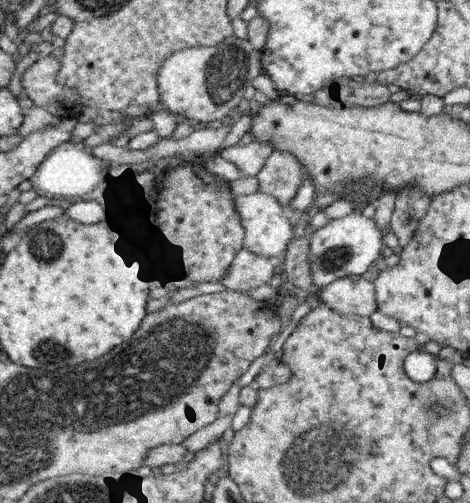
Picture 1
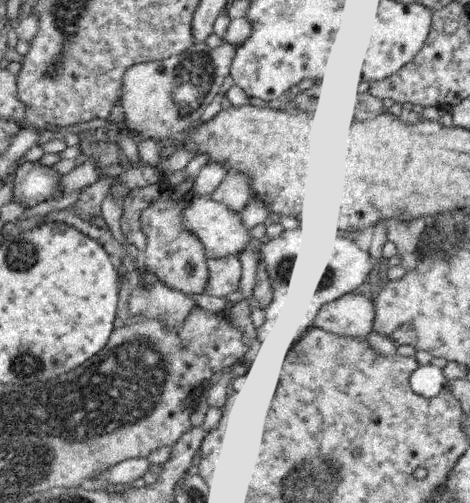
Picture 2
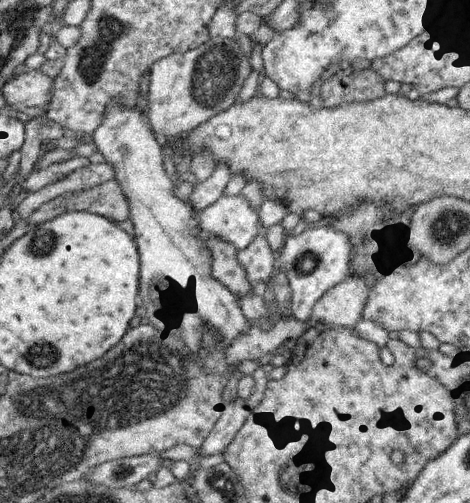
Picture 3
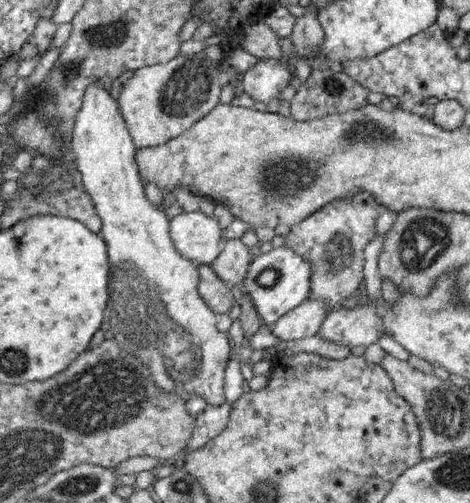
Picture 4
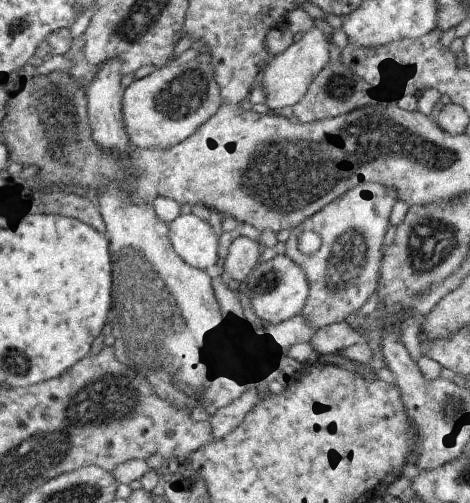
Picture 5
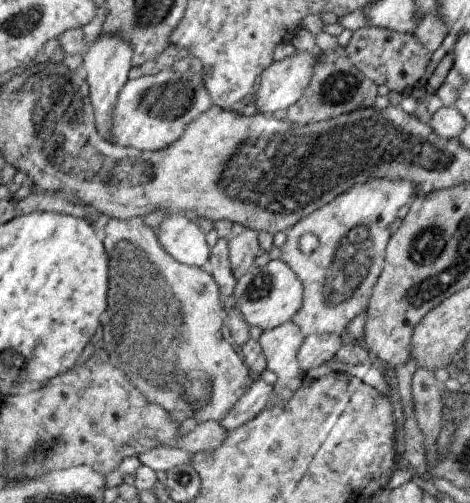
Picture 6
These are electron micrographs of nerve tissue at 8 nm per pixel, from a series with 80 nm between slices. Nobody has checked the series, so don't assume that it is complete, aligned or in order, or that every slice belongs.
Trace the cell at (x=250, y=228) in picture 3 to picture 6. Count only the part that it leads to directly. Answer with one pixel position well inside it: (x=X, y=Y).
(x=184, y=241)

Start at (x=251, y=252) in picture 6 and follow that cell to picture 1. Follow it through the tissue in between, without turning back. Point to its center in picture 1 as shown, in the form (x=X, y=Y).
(x=248, y=271)

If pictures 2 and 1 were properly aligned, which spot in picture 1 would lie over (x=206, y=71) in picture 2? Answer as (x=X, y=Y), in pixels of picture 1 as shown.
(x=241, y=62)

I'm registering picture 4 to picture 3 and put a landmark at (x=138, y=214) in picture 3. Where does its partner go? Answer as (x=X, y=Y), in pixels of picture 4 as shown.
(x=113, y=223)

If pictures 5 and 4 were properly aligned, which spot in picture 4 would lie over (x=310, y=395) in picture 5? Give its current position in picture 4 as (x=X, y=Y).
(x=300, y=394)

